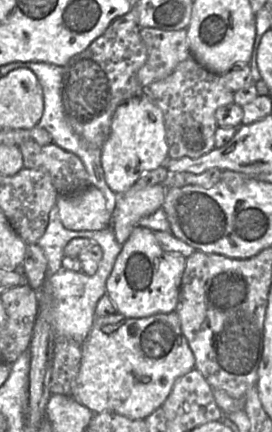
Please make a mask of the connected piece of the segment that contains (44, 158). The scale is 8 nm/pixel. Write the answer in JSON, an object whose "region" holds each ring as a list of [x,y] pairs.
{"region":[[[27,140],[19,146],[23,165],[27,169],[44,168],[59,195],[69,195],[90,186],[88,173],[82,160],[55,144],[41,146]]]}

